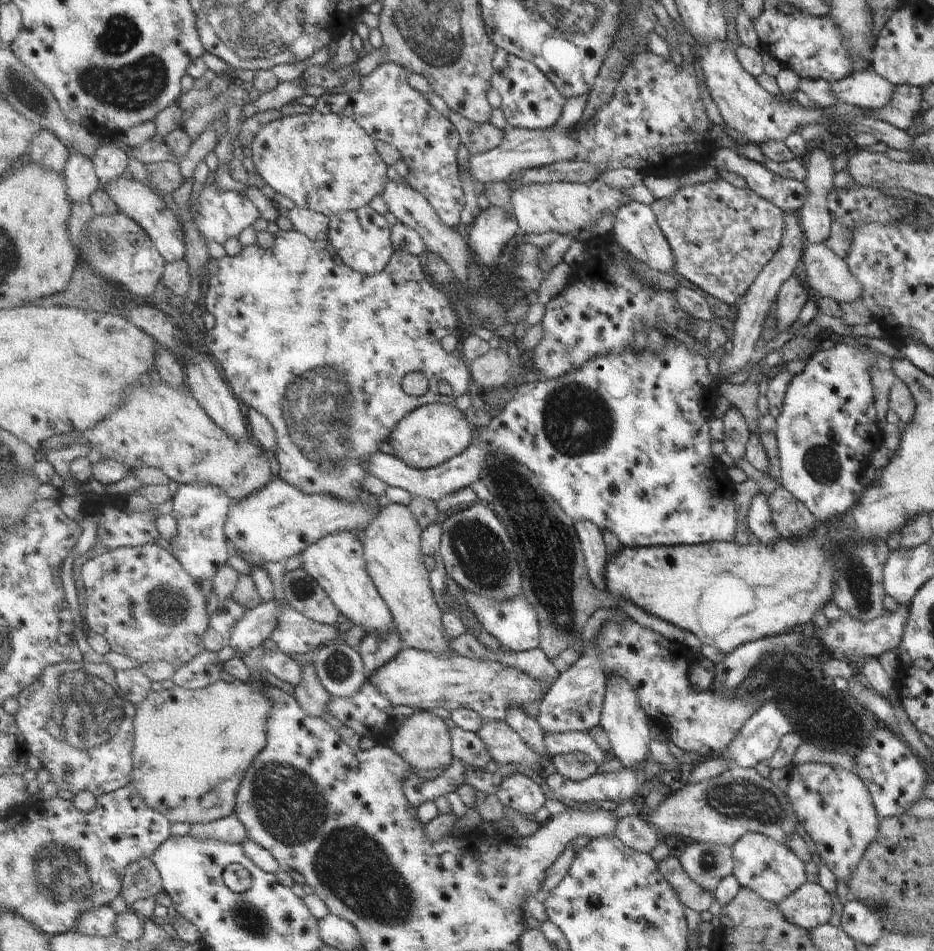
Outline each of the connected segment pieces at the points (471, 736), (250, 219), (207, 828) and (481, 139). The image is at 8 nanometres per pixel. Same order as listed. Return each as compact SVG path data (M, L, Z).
M456 726L451 730L455 758L485 771L489 761L494 759L491 756L491 752L489 752L489 748L487 748L487 744L483 742L483 738L479 738L477 733L463 730L460 726Z
M205 184L197 198L198 216L193 218L197 228L207 241L225 244L230 238L238 238L239 234L247 227L253 226L262 214L259 209L239 191L227 190L223 192L215 184Z
M235 814L215 822L192 824L189 833L195 838L215 838L217 842L233 844L242 844L248 838L245 824Z
M434 91L424 95L429 103L455 124L461 135L462 144L468 148L471 155L489 152L504 144L505 129L500 130L491 123L477 124L471 122L468 118L451 110L445 100Z

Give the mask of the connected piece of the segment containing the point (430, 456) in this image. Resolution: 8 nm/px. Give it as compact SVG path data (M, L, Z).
M431 403L414 410L401 419L387 442L393 447L395 457L413 468L431 469L463 454L476 437L476 428L467 422L461 410L454 405Z

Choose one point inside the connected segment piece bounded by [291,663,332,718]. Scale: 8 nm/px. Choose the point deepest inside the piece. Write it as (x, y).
(313, 696)

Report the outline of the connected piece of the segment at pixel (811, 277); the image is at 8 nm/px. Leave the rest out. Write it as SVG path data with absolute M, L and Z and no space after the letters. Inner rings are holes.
M806 244L799 274L812 295L848 303L861 298L861 284L849 272L844 259L821 244Z

